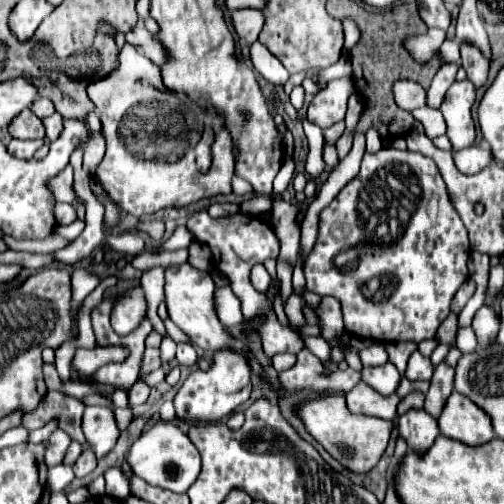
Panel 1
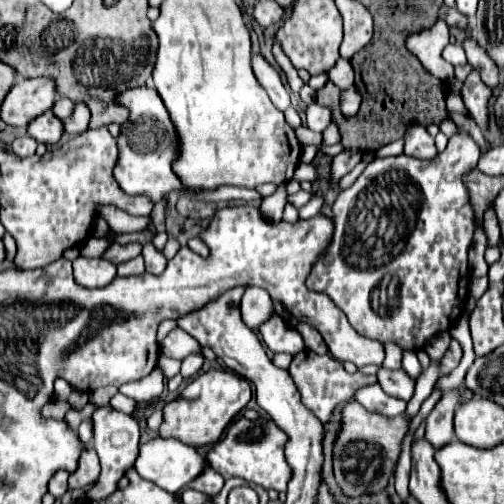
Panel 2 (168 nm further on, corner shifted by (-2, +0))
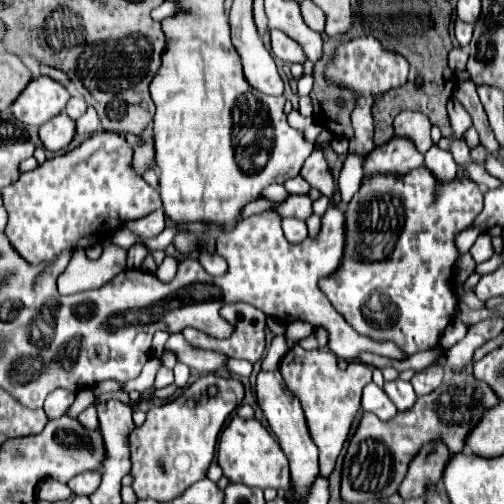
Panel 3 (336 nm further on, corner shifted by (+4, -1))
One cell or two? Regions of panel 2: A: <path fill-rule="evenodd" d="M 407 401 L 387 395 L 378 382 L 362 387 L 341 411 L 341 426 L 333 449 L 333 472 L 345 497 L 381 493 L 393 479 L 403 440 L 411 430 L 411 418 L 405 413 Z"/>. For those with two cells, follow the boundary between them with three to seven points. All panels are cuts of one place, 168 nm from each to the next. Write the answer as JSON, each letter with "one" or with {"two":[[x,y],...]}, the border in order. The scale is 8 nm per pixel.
{"A":{"two":[[353,400],[359,402],[367,409],[385,416],[393,417],[404,412]]}}

